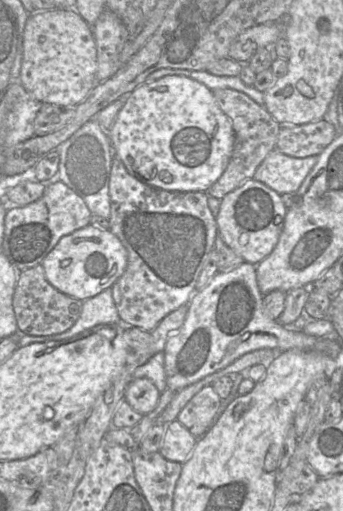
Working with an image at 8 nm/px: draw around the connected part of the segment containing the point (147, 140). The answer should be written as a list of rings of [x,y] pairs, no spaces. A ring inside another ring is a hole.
[[[164,76],[130,93],[109,140],[128,173],[142,183],[171,192],[207,192],[231,158],[234,131],[210,89],[184,76]]]

